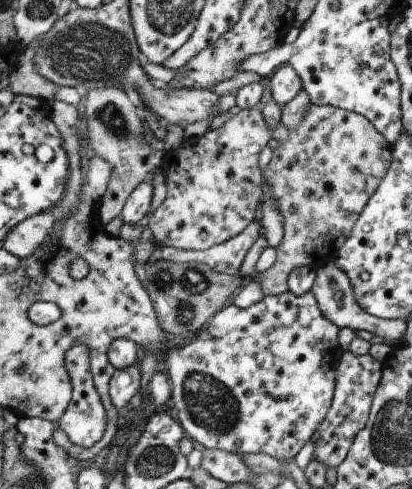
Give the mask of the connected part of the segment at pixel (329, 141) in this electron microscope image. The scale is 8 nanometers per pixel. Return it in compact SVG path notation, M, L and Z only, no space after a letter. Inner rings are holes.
M312 103L304 122L298 128L292 130L281 124L273 138L282 142L282 145L273 150L271 160L263 171L263 178L270 184L272 198L278 202L278 210L284 215L286 234L282 244L277 247L278 262L274 268L258 270L253 279L254 282L260 282L264 296L278 296L288 292L289 276L300 266L319 268L336 261L338 252L353 234L358 218L370 198L377 193L393 161L393 147L369 118L332 105Z

